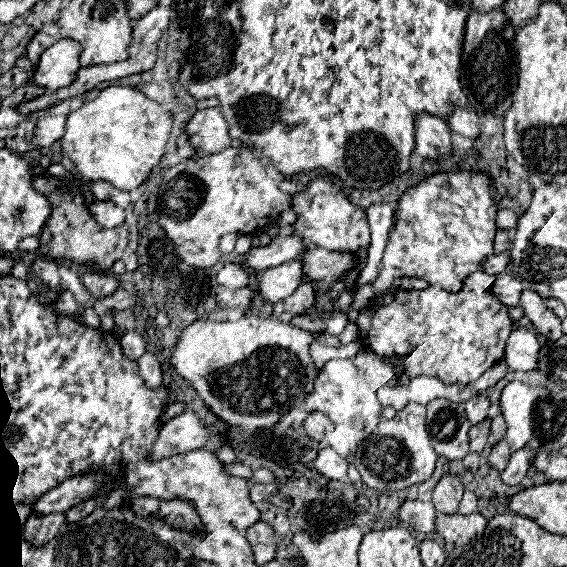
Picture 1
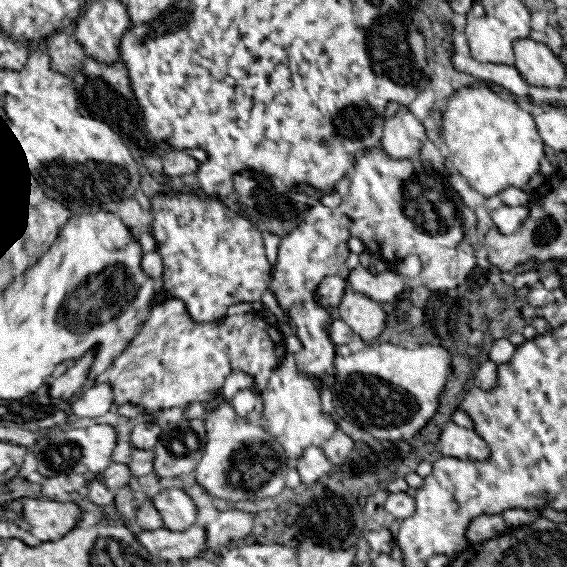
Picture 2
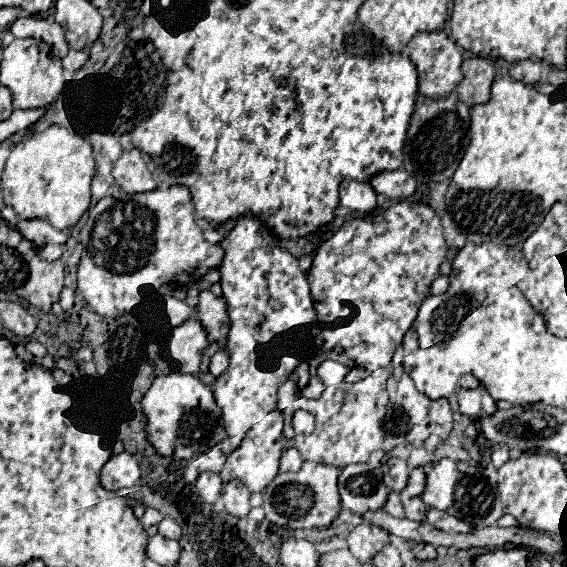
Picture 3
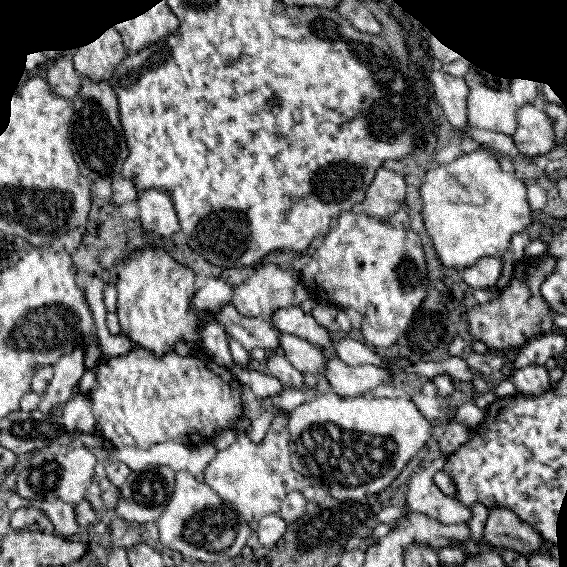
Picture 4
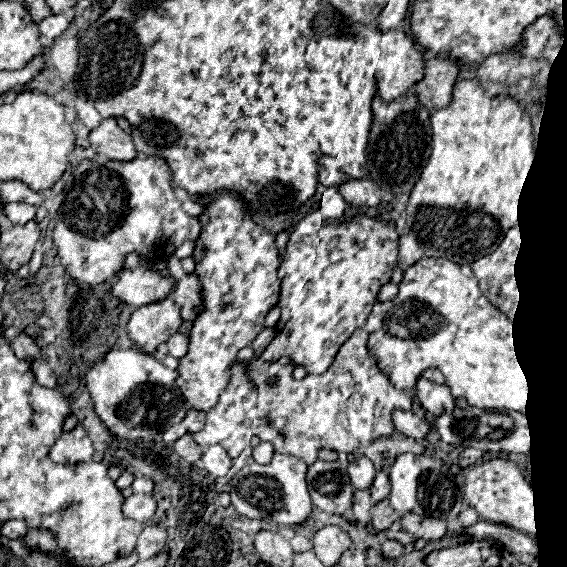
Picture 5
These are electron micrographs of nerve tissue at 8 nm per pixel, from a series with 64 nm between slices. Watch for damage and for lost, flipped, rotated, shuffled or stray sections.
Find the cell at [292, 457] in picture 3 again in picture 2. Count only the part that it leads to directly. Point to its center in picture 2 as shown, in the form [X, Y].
[244, 403]

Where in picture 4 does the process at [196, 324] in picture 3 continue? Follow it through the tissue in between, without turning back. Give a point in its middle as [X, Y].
[307, 358]

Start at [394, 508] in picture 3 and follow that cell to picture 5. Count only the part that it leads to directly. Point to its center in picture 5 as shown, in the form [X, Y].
[360, 509]

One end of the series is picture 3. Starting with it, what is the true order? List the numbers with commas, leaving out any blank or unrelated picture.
3, 5, 2, 1, 4

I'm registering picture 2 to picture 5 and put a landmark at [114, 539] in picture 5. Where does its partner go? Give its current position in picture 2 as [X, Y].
[423, 533]

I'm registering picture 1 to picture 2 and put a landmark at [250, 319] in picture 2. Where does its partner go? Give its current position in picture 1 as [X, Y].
[403, 299]

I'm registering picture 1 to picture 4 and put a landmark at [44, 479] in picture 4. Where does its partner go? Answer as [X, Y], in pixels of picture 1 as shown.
[548, 416]

